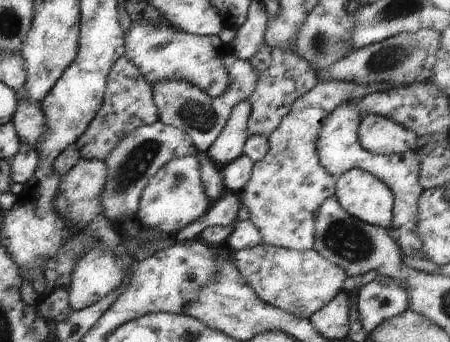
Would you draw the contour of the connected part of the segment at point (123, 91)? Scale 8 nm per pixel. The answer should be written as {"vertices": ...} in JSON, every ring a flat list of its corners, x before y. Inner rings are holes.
{"vertices":[[124,55,119,56,110,67,105,80,102,102,94,118,74,143,82,159,103,161,130,131,158,121,149,82]]}

